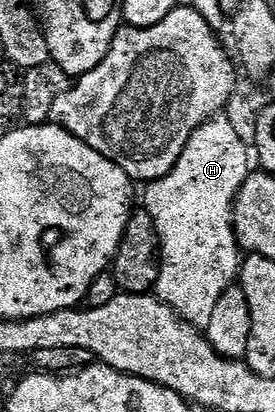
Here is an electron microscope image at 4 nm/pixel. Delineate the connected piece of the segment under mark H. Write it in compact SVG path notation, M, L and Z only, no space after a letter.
M216 115L193 131L177 163L161 179L146 186L147 194L142 201L159 232L159 278L153 290L154 296L194 327L205 327L209 323L213 307L217 307L217 299L232 288L241 268L241 250L235 244L231 210L235 208L235 196L249 172L249 145L239 138L234 123L225 118Z

